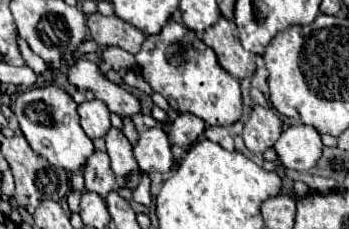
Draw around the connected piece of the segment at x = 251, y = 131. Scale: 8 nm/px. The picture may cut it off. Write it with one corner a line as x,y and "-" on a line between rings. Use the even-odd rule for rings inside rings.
255,105
243,129
245,147
253,153
263,153
265,149
275,145
279,135
281,135
279,115
271,107

